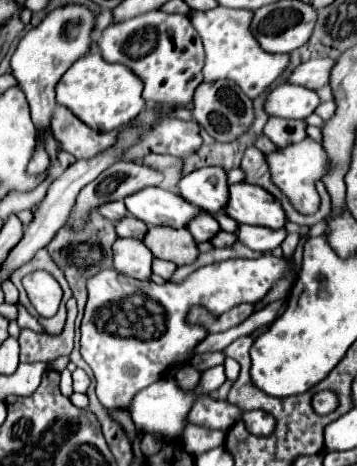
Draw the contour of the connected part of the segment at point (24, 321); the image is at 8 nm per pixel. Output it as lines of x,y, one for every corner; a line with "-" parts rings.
17,303
17,323
19,323
19,327
27,327
27,329
33,329
33,331
39,331
39,333
43,333
43,327
39,325
39,321
33,317
33,315
29,315
29,311
25,309
25,307
21,307
21,303

